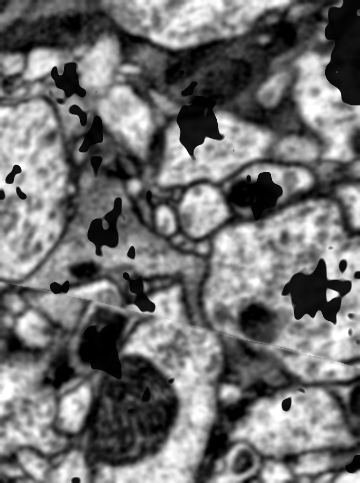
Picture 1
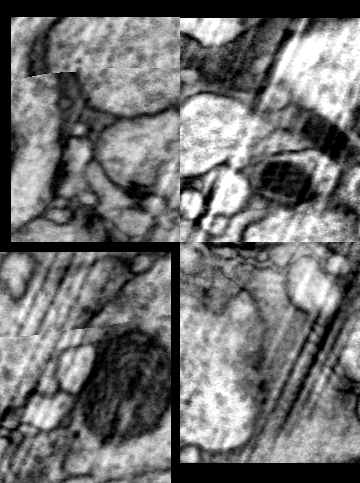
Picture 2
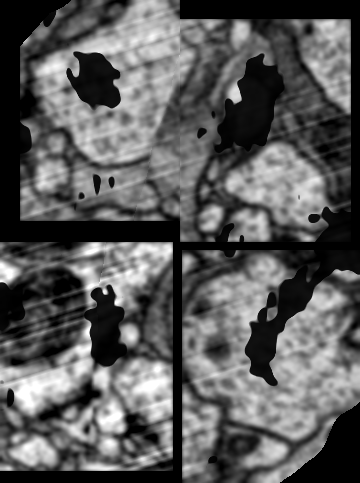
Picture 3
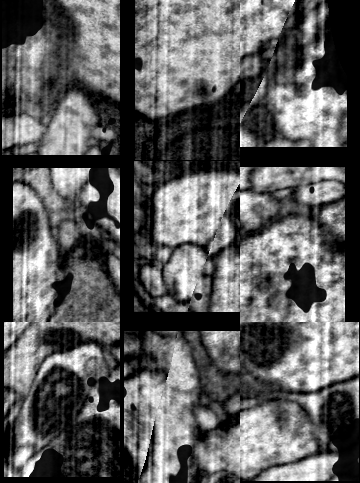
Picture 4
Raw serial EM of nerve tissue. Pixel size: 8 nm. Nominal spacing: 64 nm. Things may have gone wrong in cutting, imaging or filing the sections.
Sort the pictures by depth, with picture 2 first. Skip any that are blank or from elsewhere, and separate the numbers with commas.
2, 3, 1, 4

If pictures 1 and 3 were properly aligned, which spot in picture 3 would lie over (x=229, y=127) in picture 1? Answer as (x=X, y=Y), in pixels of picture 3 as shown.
(x=321, y=189)

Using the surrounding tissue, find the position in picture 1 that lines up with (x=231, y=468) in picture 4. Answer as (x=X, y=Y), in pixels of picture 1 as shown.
(x=250, y=440)

